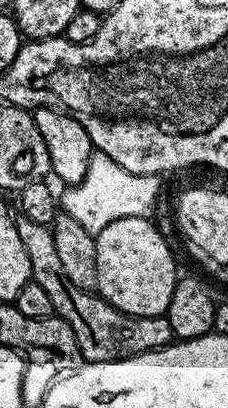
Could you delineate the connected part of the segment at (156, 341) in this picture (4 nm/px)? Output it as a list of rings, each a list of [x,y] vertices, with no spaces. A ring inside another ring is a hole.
[[[21,215],[16,222],[18,234],[22,234],[22,246],[26,246],[26,254],[30,258],[32,280],[40,284],[42,290],[46,290],[55,315],[70,322],[70,330],[74,330],[81,357],[87,363],[125,360],[173,343],[174,337],[167,315],[131,316],[118,310],[113,304],[107,304],[104,297],[96,292],[87,292],[74,286],[74,282],[66,278],[66,269],[58,259],[58,249],[54,246],[51,227],[39,219],[36,220]]]

